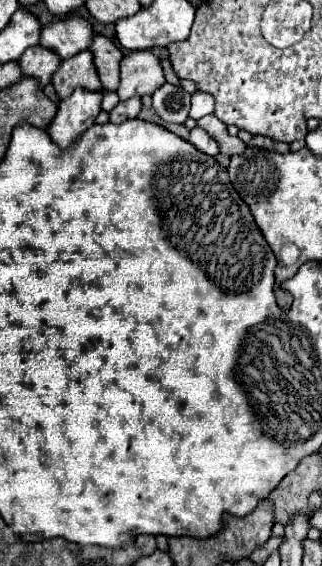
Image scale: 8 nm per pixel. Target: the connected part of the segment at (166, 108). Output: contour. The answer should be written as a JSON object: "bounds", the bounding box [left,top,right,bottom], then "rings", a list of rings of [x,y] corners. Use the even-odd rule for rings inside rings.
{"bounds":[151,83,191,123],"rings":[[[165,83],[153,97],[151,105],[157,115],[169,123],[185,123],[191,107],[191,95],[185,93],[179,85]]]}

